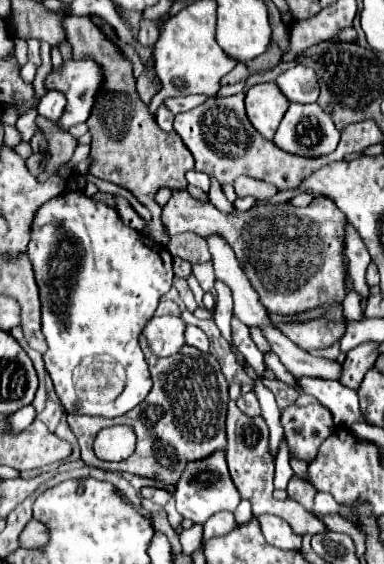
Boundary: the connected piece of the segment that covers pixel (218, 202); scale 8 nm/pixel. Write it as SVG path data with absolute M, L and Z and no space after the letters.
M212 179L212 187L210 187L208 195L210 195L210 203L214 203L222 213L236 213L238 211L238 209L234 209L232 203L228 203L228 199L222 193L222 187L218 183L214 183L214 179Z

